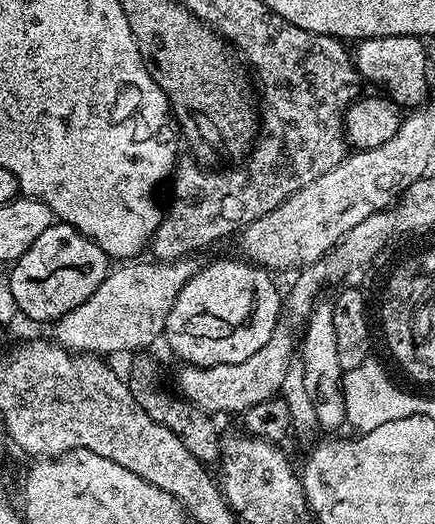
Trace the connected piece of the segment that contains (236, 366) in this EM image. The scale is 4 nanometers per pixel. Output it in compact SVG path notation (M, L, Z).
M285 322L278 323L272 338L247 362L220 364L199 368L195 364L182 363L177 372L176 391L202 412L237 412L244 414L249 408L267 402L276 397L283 386L283 376L287 372L288 362L295 355L295 344L289 341L289 328Z

